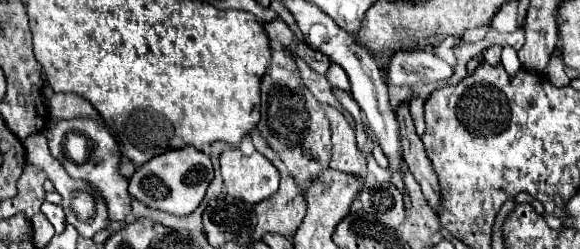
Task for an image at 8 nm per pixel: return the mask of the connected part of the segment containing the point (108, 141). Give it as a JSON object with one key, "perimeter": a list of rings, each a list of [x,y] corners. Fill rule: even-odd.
{"perimeter":[[[74,117],[74,119],[62,119],[62,121],[52,121],[48,123],[46,129],[42,129],[42,133],[48,137],[48,145],[50,145],[50,153],[52,157],[56,157],[64,169],[68,171],[70,177],[74,179],[86,179],[90,186],[96,191],[96,193],[102,195],[106,201],[108,201],[108,219],[110,221],[120,221],[120,223],[126,223],[132,219],[132,209],[130,209],[130,195],[128,195],[128,181],[120,175],[118,171],[118,163],[120,163],[120,151],[118,151],[118,143],[116,139],[110,135],[110,131],[106,129],[104,123],[100,123],[98,119],[92,119],[92,117]],[[66,133],[80,133],[80,135],[86,135],[90,141],[92,141],[92,151],[90,151],[90,157],[78,165],[70,159],[64,157],[64,139],[66,139]]]}

